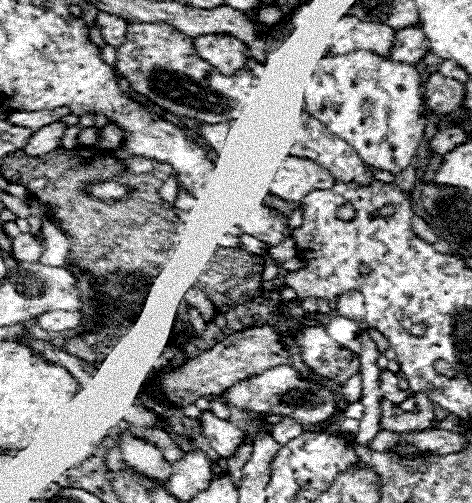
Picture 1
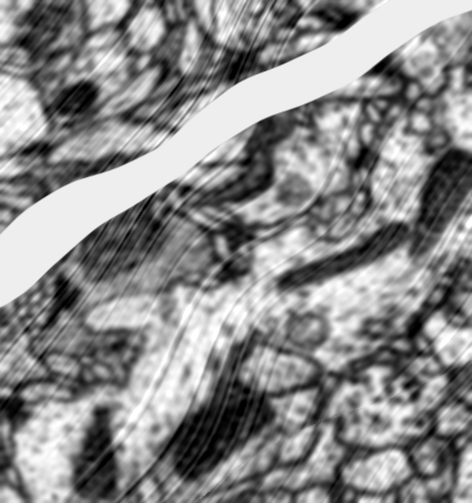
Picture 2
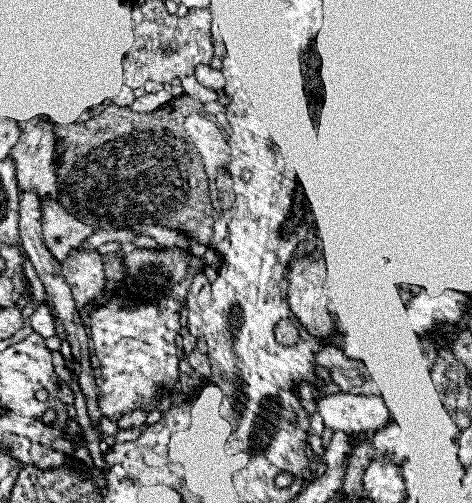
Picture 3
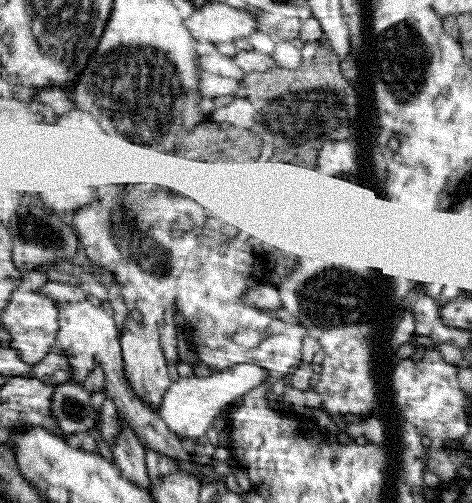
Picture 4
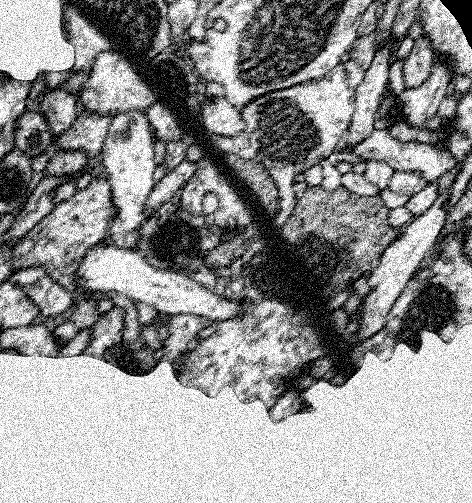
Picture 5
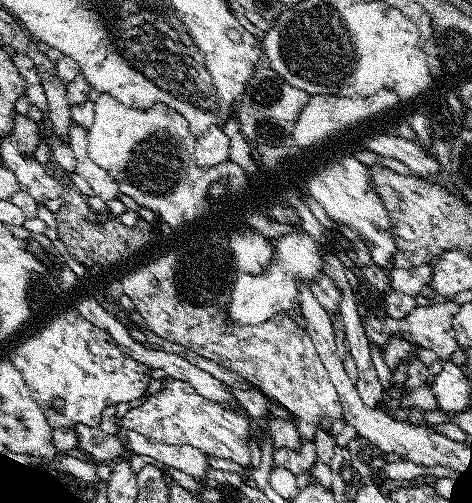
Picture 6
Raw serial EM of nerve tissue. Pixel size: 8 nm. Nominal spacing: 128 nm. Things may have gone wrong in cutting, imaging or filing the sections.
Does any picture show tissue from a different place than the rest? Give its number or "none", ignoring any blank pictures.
none

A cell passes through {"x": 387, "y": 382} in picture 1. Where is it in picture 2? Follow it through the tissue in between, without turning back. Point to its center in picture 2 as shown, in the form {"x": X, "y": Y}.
{"x": 367, "y": 132}

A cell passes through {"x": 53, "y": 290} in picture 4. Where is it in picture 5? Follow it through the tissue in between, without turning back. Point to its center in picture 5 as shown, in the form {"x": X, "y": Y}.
{"x": 163, "y": 119}

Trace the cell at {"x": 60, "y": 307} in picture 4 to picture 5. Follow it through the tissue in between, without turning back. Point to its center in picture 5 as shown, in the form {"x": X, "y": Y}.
{"x": 129, "y": 160}

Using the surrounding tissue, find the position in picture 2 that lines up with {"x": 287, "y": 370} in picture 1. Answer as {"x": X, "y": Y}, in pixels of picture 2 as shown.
{"x": 276, "y": 158}

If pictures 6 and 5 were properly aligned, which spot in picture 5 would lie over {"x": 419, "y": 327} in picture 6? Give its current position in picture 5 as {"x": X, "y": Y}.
{"x": 68, "y": 347}

